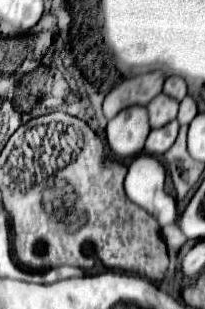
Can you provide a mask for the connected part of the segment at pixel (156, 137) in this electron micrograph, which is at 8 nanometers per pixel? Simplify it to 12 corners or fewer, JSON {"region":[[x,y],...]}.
{"region":[[178,122],[148,134],[144,152],[162,156],[178,136]]}

